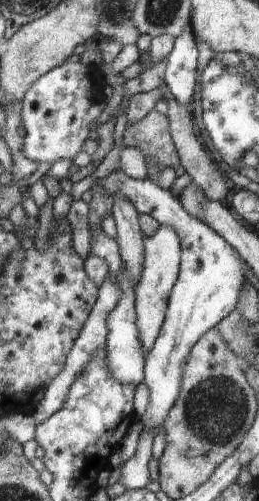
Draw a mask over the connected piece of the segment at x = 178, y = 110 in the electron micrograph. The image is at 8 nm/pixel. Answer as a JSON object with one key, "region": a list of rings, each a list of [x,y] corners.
{"region":[[[165,82],[160,85],[160,88],[163,90],[162,98],[166,101],[168,107],[166,116],[169,122],[173,143],[178,151],[180,164],[183,166],[183,169],[191,175],[192,183],[197,185],[209,200],[220,203],[220,201],[223,201],[223,199],[227,197],[228,192],[225,179],[223,178],[224,174],[206,151],[205,145],[199,137],[199,131],[195,121],[193,121],[192,115],[190,114],[191,111],[176,101],[172,93],[168,90]]]}

